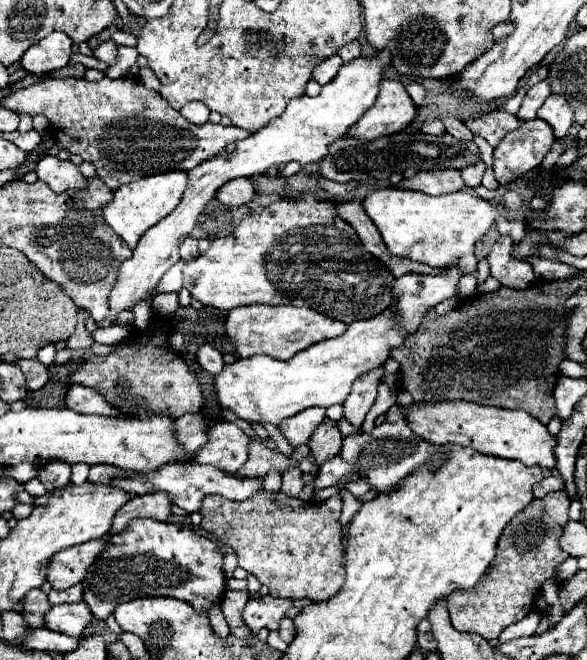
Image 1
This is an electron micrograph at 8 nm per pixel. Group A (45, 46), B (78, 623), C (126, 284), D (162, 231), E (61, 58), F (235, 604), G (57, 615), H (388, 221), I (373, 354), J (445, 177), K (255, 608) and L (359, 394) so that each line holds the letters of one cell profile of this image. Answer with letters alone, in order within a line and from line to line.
A E
B G
C D
F
H
I
J
K
L

